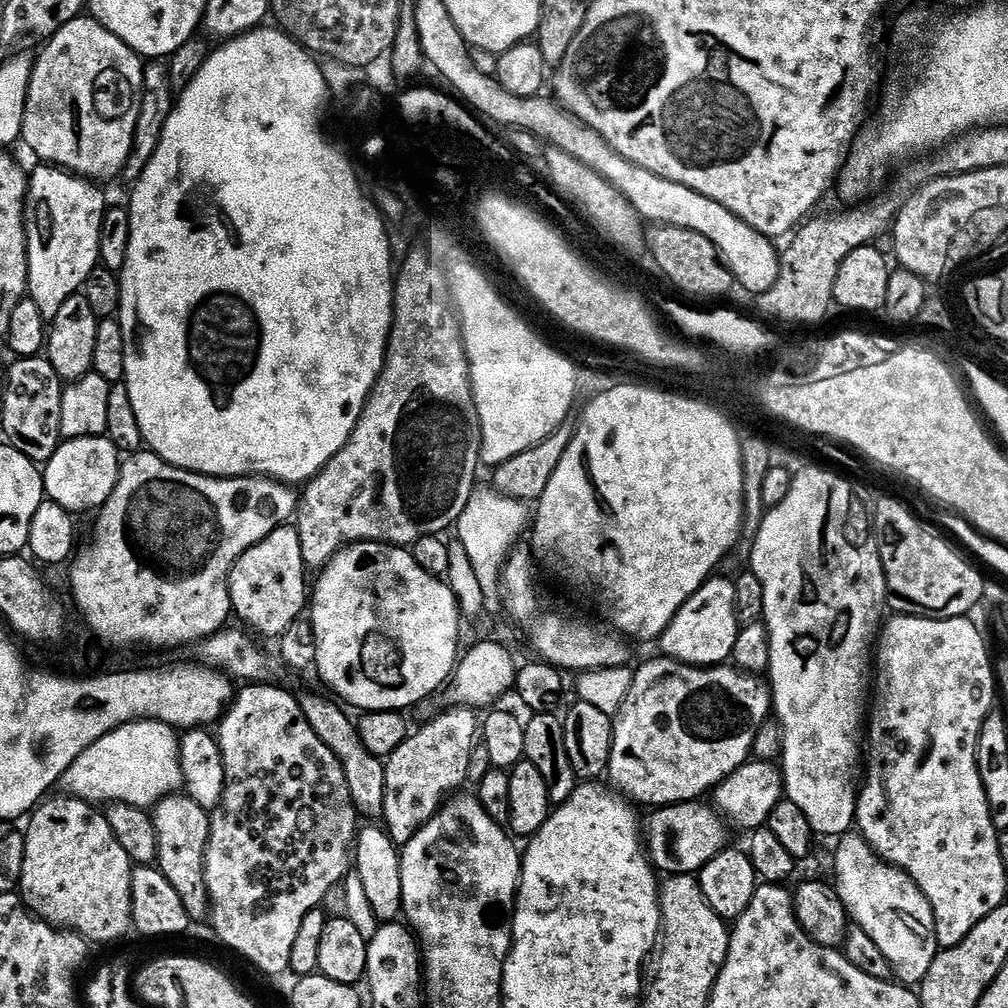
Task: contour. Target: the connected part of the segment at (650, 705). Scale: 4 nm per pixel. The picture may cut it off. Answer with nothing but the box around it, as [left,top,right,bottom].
[607,658,773,806]

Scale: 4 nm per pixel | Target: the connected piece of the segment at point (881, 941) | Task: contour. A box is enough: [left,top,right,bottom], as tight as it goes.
[836,834,938,986]

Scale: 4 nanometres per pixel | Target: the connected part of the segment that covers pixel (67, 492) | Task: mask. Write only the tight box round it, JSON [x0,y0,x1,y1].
[44,435,121,514]

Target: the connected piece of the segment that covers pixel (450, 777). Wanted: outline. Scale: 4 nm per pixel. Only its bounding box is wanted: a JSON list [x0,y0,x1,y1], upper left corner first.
[382,706,478,846]

